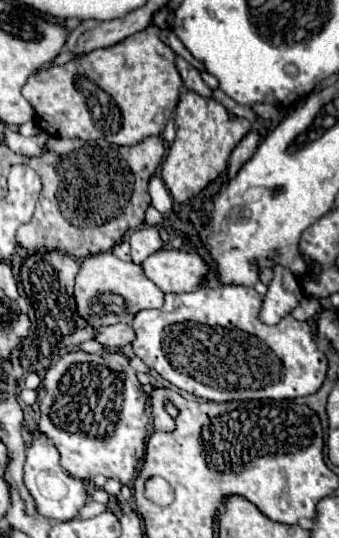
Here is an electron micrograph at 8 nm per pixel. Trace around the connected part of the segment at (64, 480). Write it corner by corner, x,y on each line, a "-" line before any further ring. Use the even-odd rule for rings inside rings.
41,432
31,434
31,442
27,444
27,462
25,462
25,486
29,494
35,500
37,514
45,516
47,520
57,520
57,522
67,522
77,518
79,510
87,504
89,500
89,490
87,482
69,476
61,464
59,464
59,452
55,446
47,444
47,436

